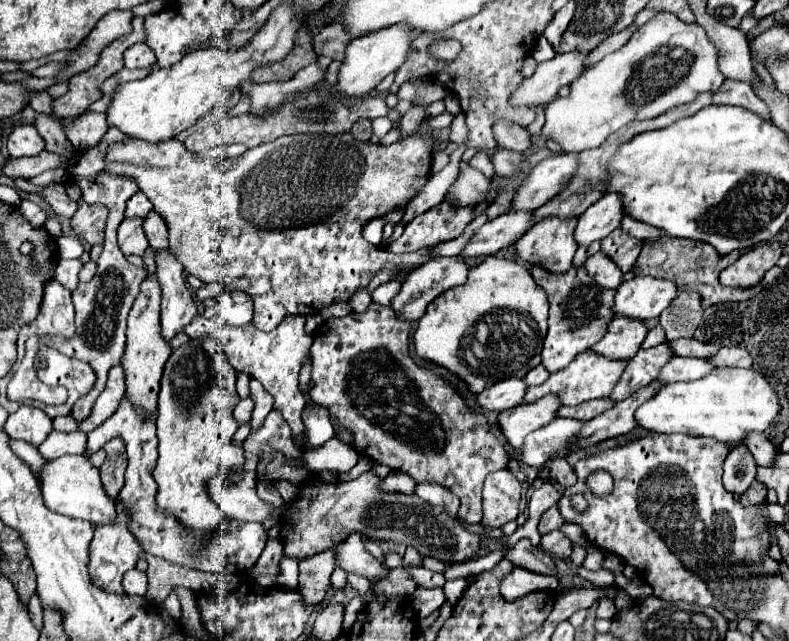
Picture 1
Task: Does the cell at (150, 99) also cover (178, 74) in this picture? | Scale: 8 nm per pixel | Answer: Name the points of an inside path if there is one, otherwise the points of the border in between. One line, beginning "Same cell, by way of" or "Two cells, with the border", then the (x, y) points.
Same cell, by way of (165, 88)

